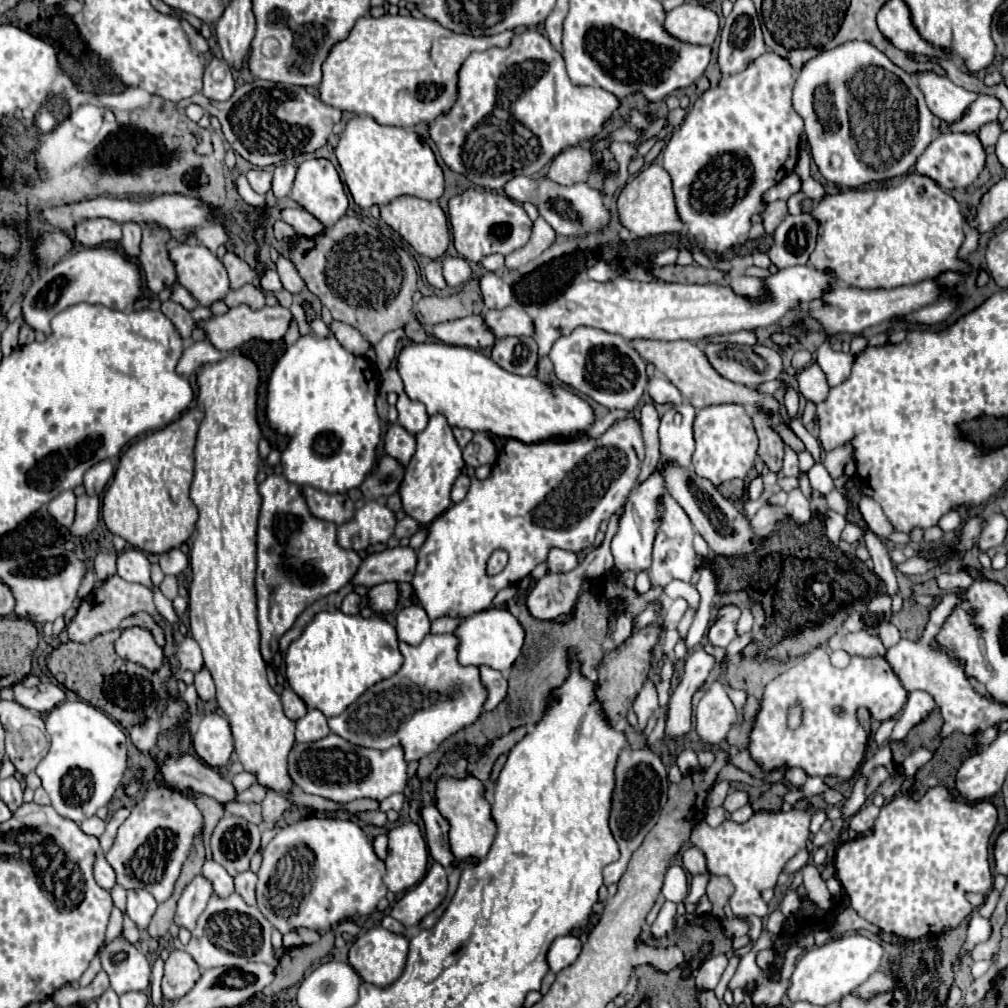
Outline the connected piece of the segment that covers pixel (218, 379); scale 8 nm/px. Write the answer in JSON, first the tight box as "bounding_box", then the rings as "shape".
{"bounding_box":[190,354,296,796],"shape":[[[230,354],[216,364],[206,364],[198,372],[198,404],[204,408],[204,420],[196,440],[196,464],[194,480],[190,486],[190,498],[196,504],[200,518],[196,522],[196,538],[190,550],[192,584],[190,584],[190,630],[198,642],[204,666],[210,670],[216,684],[216,702],[230,722],[236,754],[246,772],[256,776],[256,782],[280,796],[288,796],[296,784],[288,774],[288,754],[294,746],[294,722],[286,718],[280,696],[272,690],[266,678],[266,664],[260,654],[260,632],[256,622],[256,594],[254,594],[254,572],[256,572],[256,524],[262,498],[258,496],[258,440],[260,426],[256,422],[256,388],[258,388],[258,366],[242,356]]]}

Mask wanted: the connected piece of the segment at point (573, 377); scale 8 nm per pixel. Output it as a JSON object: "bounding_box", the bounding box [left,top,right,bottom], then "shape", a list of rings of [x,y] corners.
{"bounding_box":[550,326,646,410],"shape":[[[578,326],[568,336],[560,336],[552,350],[550,360],[554,374],[566,386],[572,386],[580,394],[594,398],[598,404],[610,410],[632,410],[642,398],[646,386],[646,362],[630,346],[630,342],[618,334],[610,334],[598,328]]]}

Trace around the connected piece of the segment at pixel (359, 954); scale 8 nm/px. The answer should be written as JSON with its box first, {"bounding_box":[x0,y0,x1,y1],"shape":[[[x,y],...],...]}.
{"bounding_box":[348,926,408,988],"shape":[[[376,926],[376,928],[370,928],[364,936],[360,936],[352,944],[348,960],[350,960],[350,966],[358,972],[358,976],[364,982],[386,988],[394,980],[398,980],[398,976],[402,974],[404,964],[406,964],[406,954],[408,954],[408,940],[404,936],[394,934],[394,932],[390,932],[390,930],[382,928],[382,926]]]}

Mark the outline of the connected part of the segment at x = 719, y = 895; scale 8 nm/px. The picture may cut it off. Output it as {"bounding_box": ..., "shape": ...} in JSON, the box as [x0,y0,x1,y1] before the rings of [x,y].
{"bounding_box":[706,876,734,918],"shape":[[[720,876],[720,878],[710,878],[706,896],[708,896],[708,900],[712,902],[712,914],[714,914],[714,916],[724,918],[724,906],[728,904],[732,892],[734,892],[734,886],[732,886],[730,880],[726,880],[724,876]]]}

